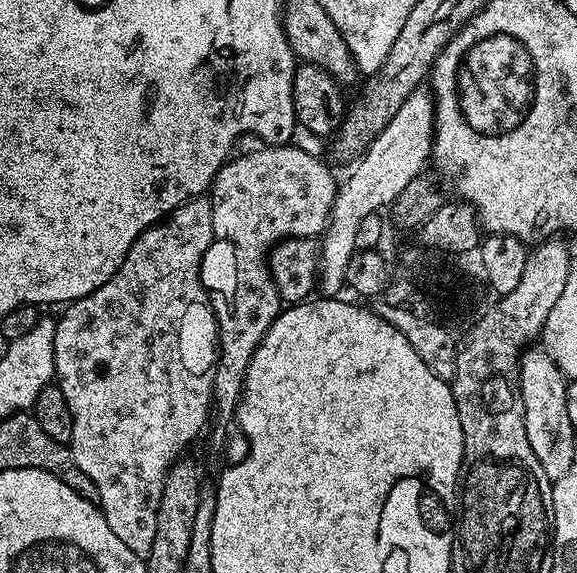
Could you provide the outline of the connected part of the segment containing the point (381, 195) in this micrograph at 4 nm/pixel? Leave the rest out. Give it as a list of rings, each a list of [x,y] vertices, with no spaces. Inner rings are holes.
[[[418,88],[399,104],[399,112],[391,116],[385,128],[370,143],[368,149],[355,162],[346,182],[337,187],[337,195],[329,213],[329,224],[325,228],[321,243],[321,268],[319,290],[325,296],[337,296],[346,289],[345,277],[351,256],[357,253],[355,231],[363,216],[371,216],[392,207],[395,196],[411,184],[426,169],[433,152],[435,133],[435,99],[428,89]]]

